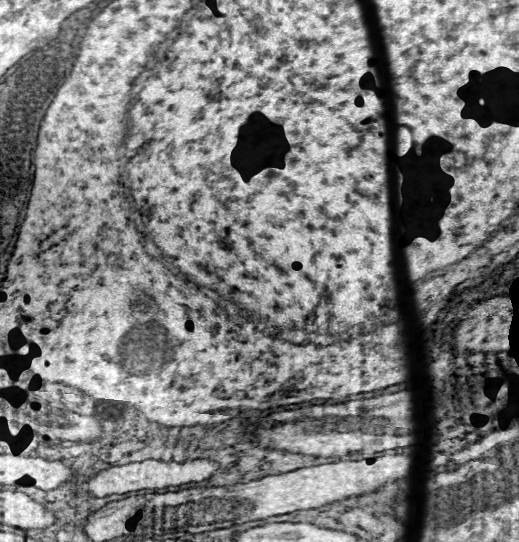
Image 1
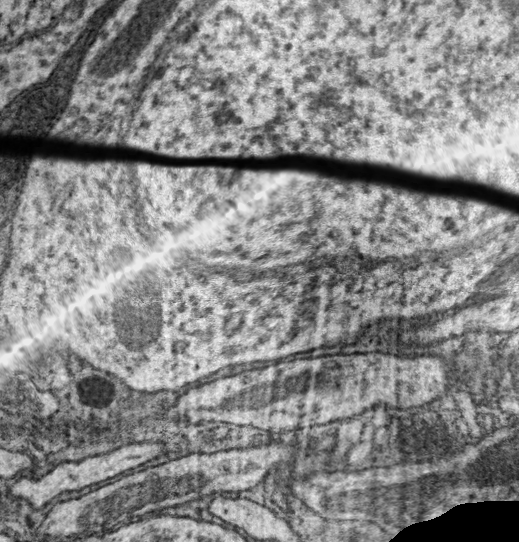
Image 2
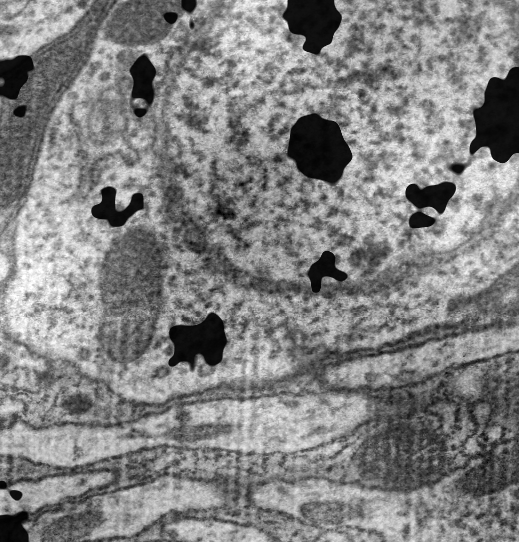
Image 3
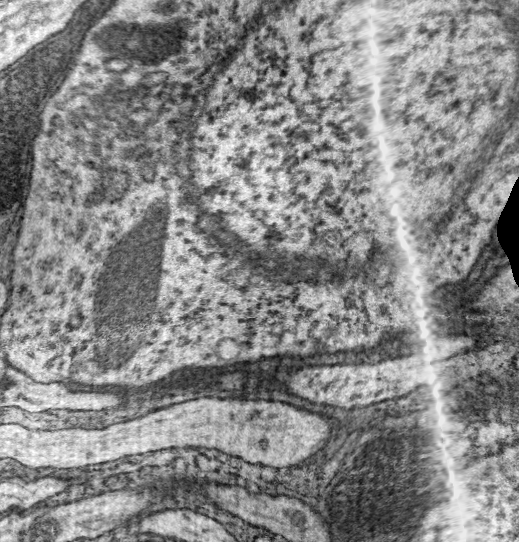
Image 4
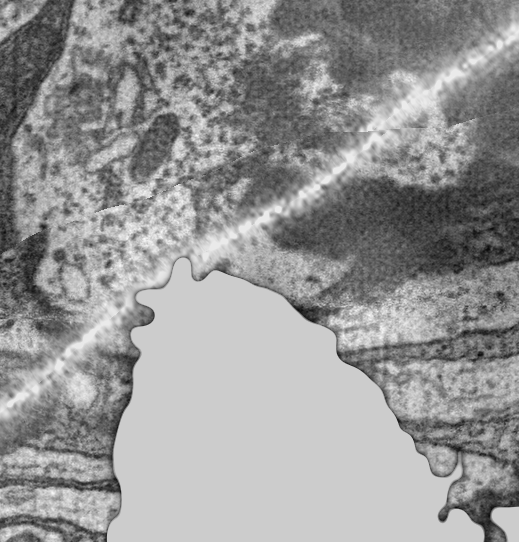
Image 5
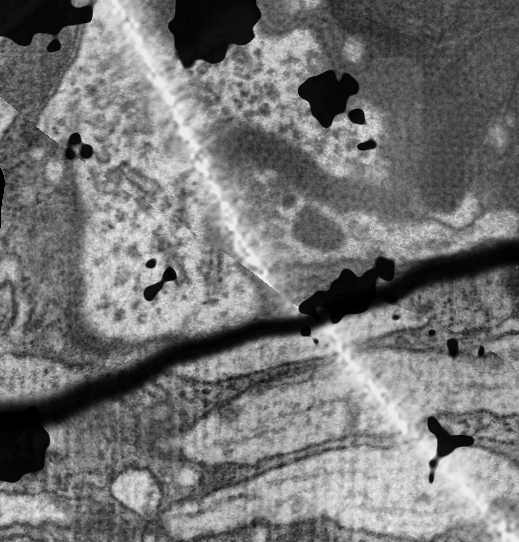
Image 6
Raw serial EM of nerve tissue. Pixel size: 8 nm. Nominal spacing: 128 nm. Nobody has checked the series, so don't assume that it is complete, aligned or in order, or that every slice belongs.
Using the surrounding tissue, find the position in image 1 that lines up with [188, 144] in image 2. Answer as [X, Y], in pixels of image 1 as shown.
[211, 112]

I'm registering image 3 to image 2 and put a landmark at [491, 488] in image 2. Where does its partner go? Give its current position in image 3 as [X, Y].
[460, 505]

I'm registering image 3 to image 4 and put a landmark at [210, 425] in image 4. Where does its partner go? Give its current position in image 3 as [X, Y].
[204, 423]

